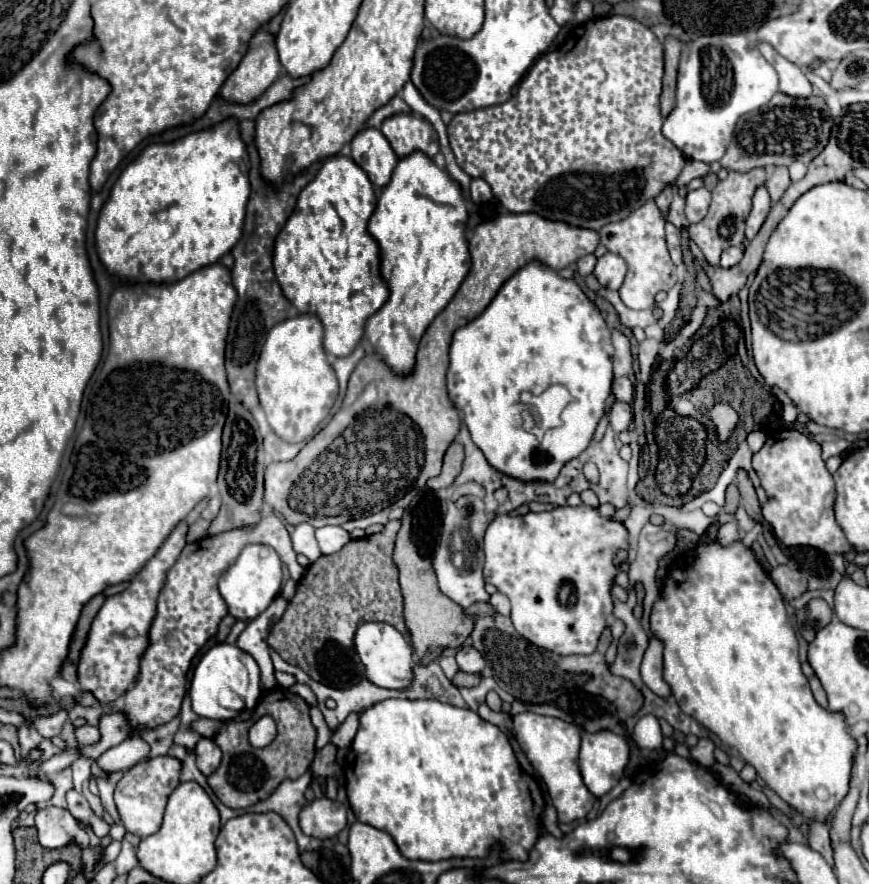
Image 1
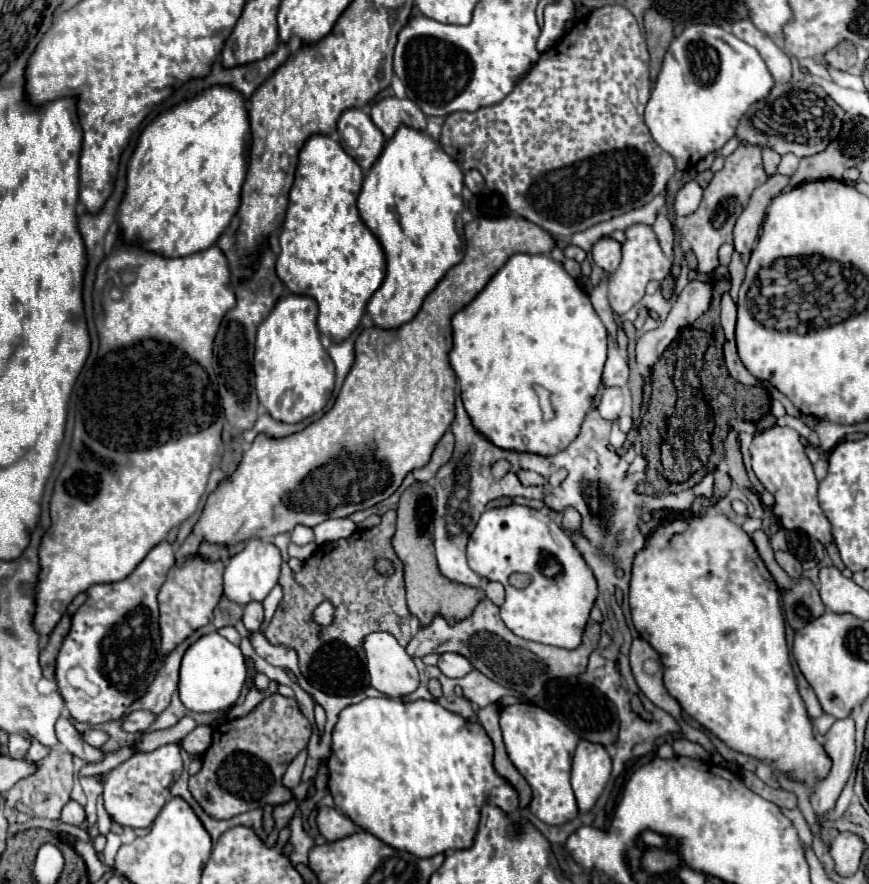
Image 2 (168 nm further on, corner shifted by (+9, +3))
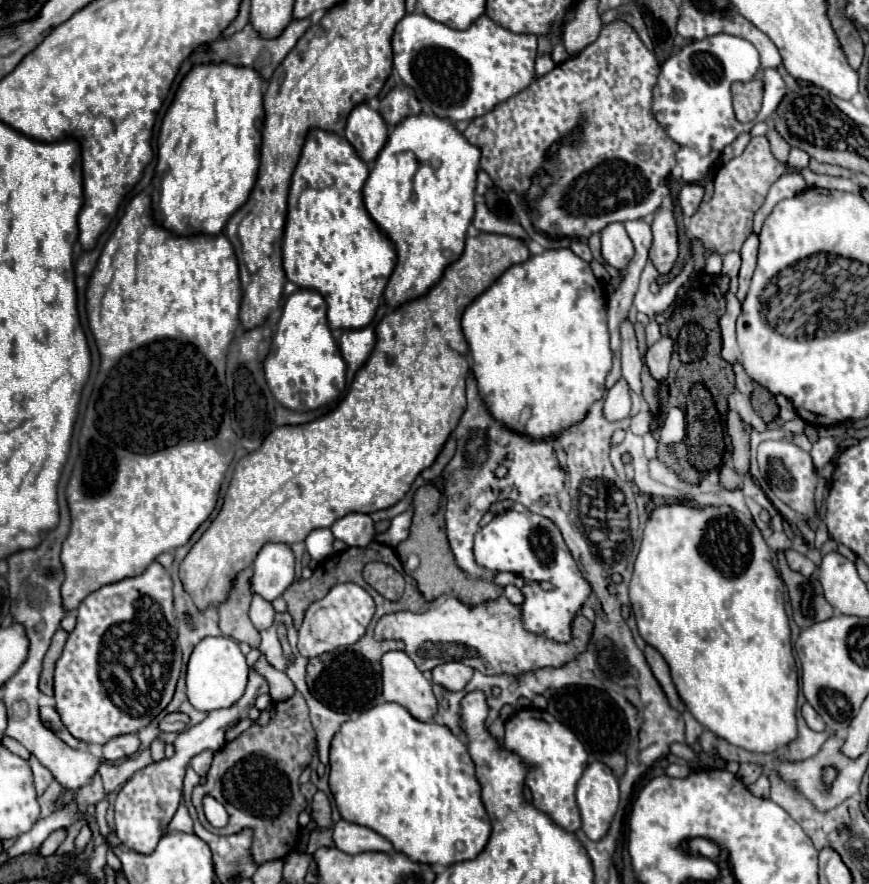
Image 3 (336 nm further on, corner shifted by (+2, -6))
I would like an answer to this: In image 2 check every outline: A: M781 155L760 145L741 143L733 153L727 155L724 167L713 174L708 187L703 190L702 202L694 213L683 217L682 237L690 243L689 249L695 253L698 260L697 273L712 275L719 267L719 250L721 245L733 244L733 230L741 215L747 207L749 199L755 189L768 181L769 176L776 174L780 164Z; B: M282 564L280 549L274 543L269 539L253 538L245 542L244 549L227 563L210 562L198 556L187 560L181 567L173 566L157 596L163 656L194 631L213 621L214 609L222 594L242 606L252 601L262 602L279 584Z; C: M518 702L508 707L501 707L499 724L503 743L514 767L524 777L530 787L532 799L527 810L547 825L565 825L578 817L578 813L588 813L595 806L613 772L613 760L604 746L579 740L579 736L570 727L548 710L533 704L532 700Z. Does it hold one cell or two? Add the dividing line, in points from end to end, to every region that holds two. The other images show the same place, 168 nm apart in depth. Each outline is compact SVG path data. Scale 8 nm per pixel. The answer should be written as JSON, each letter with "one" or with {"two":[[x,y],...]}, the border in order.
{"A":{"two":[[762,148],[760,154],[762,166],[769,175]]},"B":{"two":[[225,563],[222,573],[223,593]]},"C":{"two":[[579,740],[573,752],[569,776],[571,790],[575,796],[575,803],[579,812]]}}

